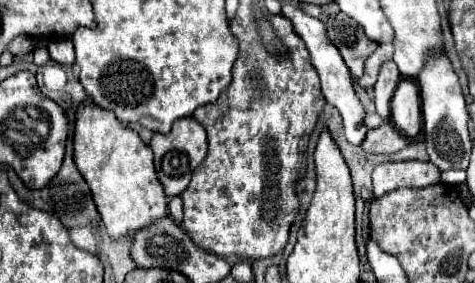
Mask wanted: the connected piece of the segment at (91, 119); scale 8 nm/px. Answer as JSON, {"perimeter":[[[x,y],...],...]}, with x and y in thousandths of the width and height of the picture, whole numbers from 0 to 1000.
{"perimeter":[[[196,364],[162,371],[154,562],[175,633],[183,633],[204,746],[238,845],[280,830],[288,809],[347,760],[352,696],[322,590],[322,534],[234,392]]]}

